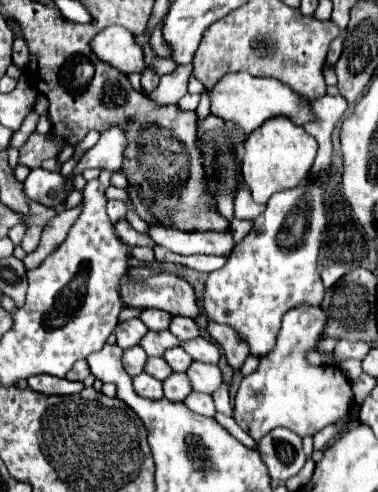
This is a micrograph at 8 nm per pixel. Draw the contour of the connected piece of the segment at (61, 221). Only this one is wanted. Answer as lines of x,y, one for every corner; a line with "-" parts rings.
81,206
73,208
73,210
59,210
59,216
55,216
55,220
51,224
47,224
47,228
43,230
43,236
41,236
41,242
37,246
35,252
27,254
27,258
23,260
25,262
25,268
31,270
35,266
39,266
39,262
51,254
67,236
69,228
75,224
77,216
81,212

